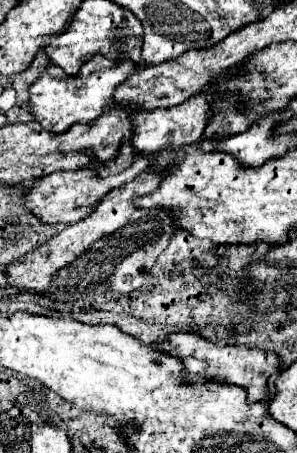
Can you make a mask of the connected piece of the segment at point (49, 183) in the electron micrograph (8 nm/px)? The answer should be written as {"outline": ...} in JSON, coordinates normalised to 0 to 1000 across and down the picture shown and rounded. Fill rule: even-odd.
{"outline":[[[458,340],[458,349],[444,349],[444,362],[431,371],[418,371],[404,384],[384,384],[364,393],[337,393],[337,384],[323,384],[316,371],[202,375],[202,380],[162,384],[162,389],[121,397],[108,415],[94,415],[88,459],[94,459],[94,468],[108,468],[114,477],[128,477],[141,490],[162,490],[162,494],[256,494],[263,486],[310,472],[310,464],[323,464],[323,450],[337,450],[337,437],[350,437],[350,428],[364,428],[391,411],[411,411],[411,406],[451,397],[471,384],[485,384],[505,366],[512,366],[512,358],[492,344]]]}

